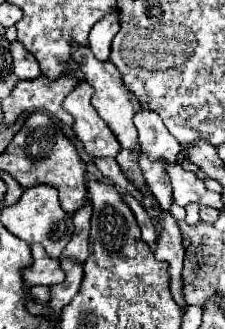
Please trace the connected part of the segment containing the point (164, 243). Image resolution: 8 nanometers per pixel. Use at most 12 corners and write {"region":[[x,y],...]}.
{"region":[[162,215],[154,257],[170,263],[174,301],[186,309],[182,293],[184,245],[176,219]]}

